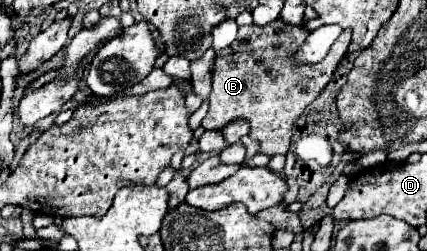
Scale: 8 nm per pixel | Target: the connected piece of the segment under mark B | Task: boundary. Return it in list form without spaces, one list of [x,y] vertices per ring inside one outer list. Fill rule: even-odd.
[[[280,19],[266,25],[256,27],[248,25],[240,29],[238,45],[232,49],[246,49],[242,53],[226,53],[216,59],[216,67],[212,73],[212,95],[210,95],[210,111],[202,121],[204,129],[220,131],[234,117],[244,117],[250,127],[250,137],[260,143],[260,153],[264,155],[286,155],[290,147],[290,129],[294,121],[304,113],[308,103],[312,103],[318,93],[328,85],[336,65],[344,57],[352,31],[344,29],[338,41],[332,45],[330,53],[324,61],[316,65],[298,65],[292,61],[292,53],[306,41],[304,27],[286,27]],[[242,35],[250,35],[244,39]],[[272,81],[272,83],[270,83]],[[278,81],[278,83],[276,83]]]

